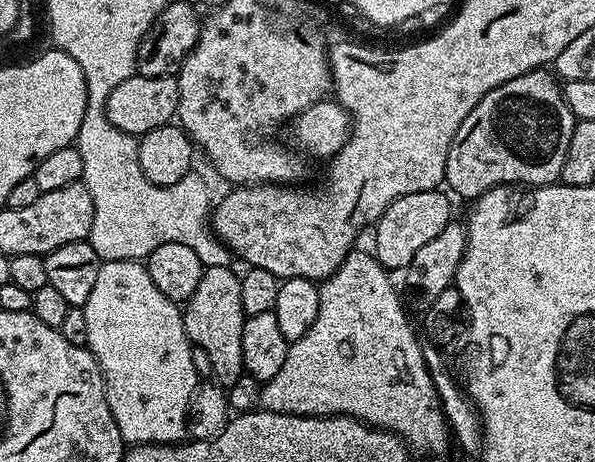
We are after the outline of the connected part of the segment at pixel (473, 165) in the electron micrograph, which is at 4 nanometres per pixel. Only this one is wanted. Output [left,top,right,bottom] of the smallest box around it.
[445,69,575,201]

